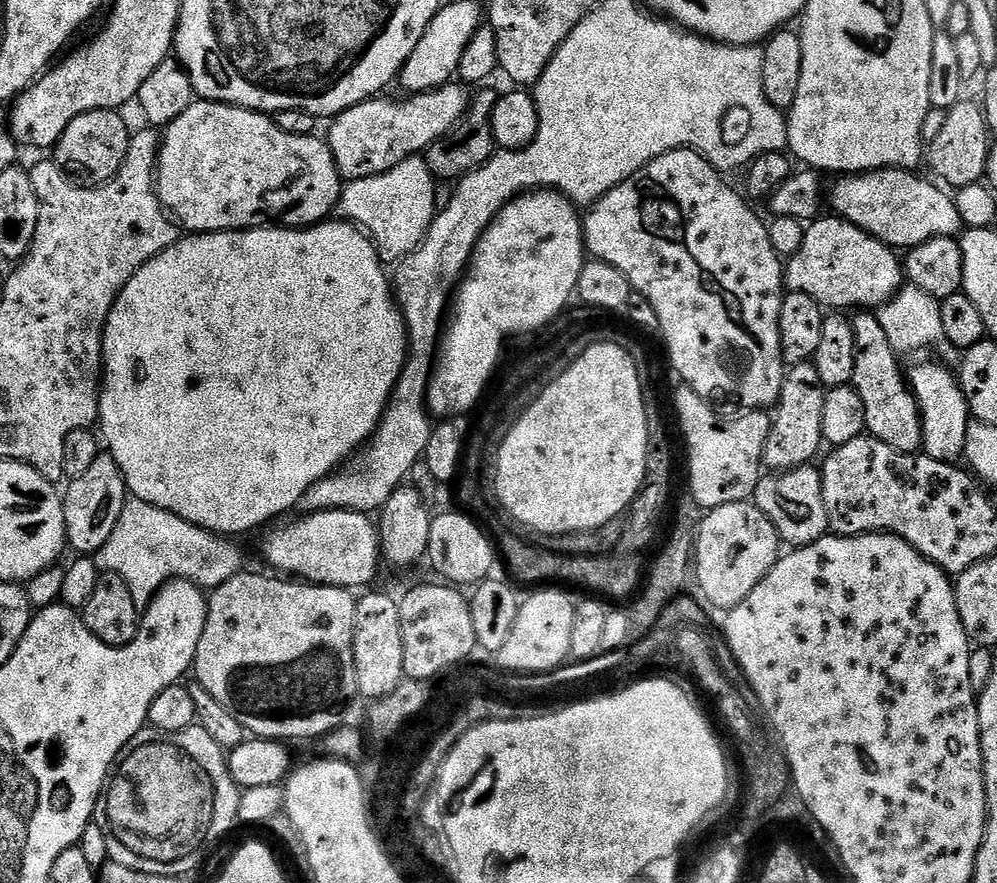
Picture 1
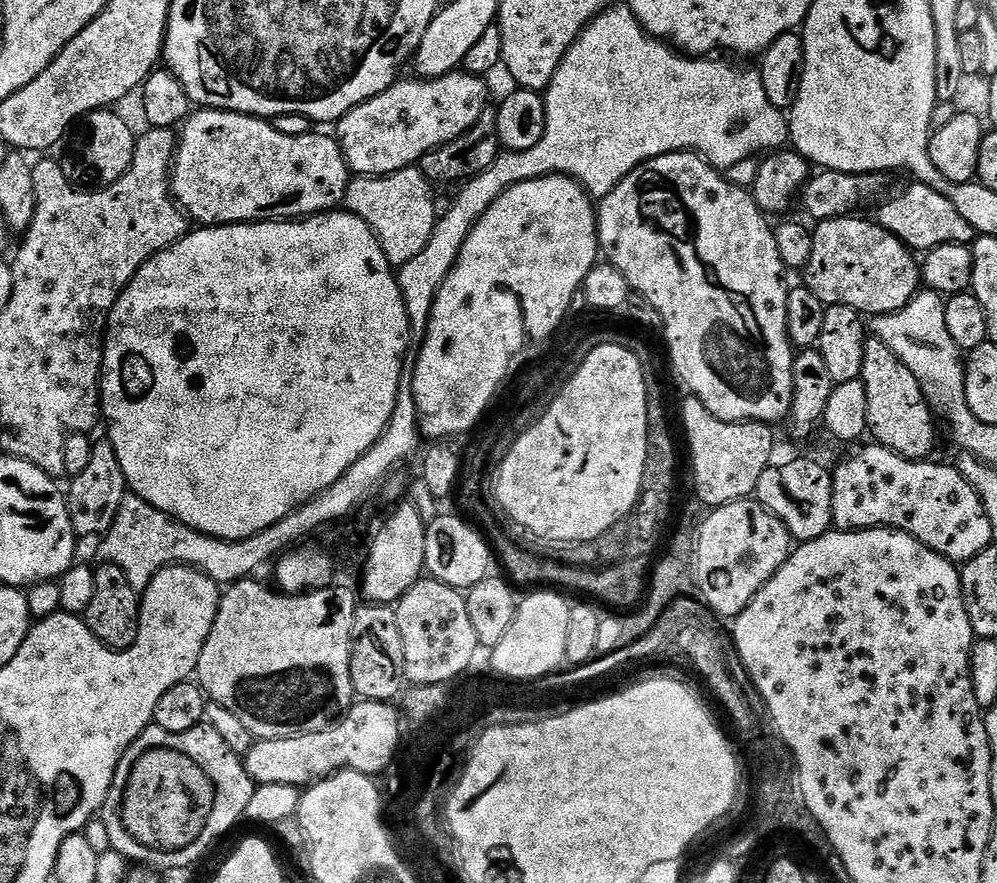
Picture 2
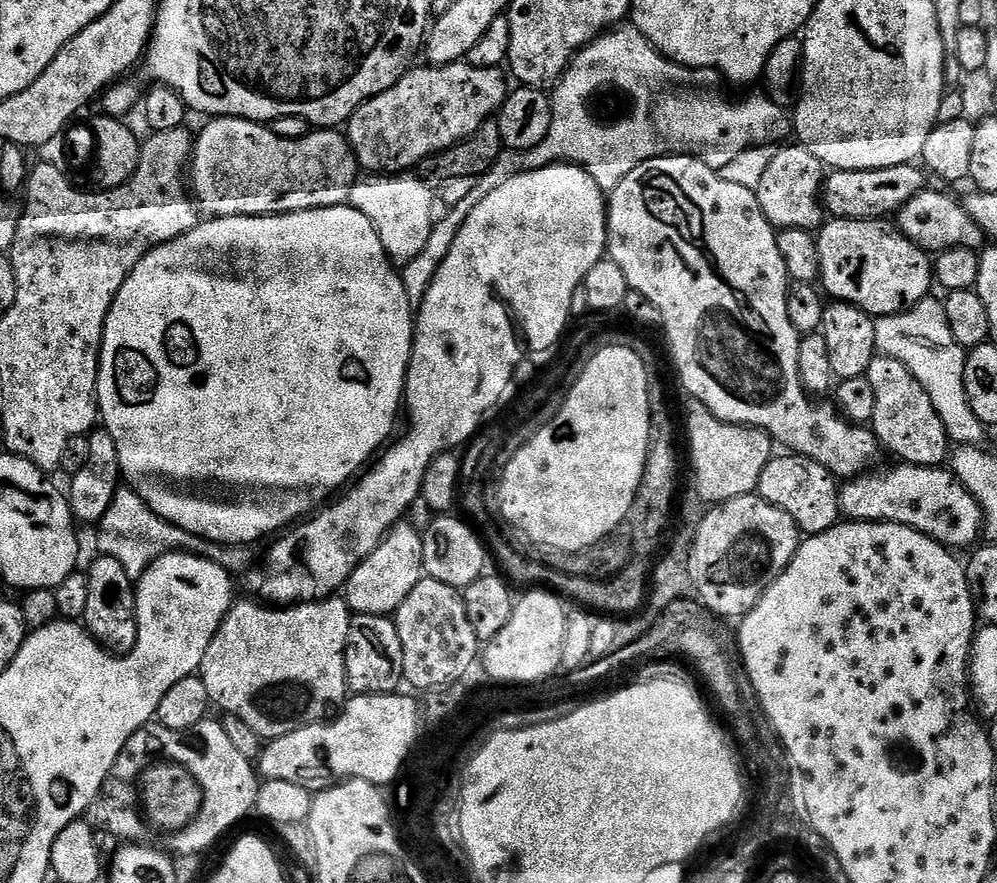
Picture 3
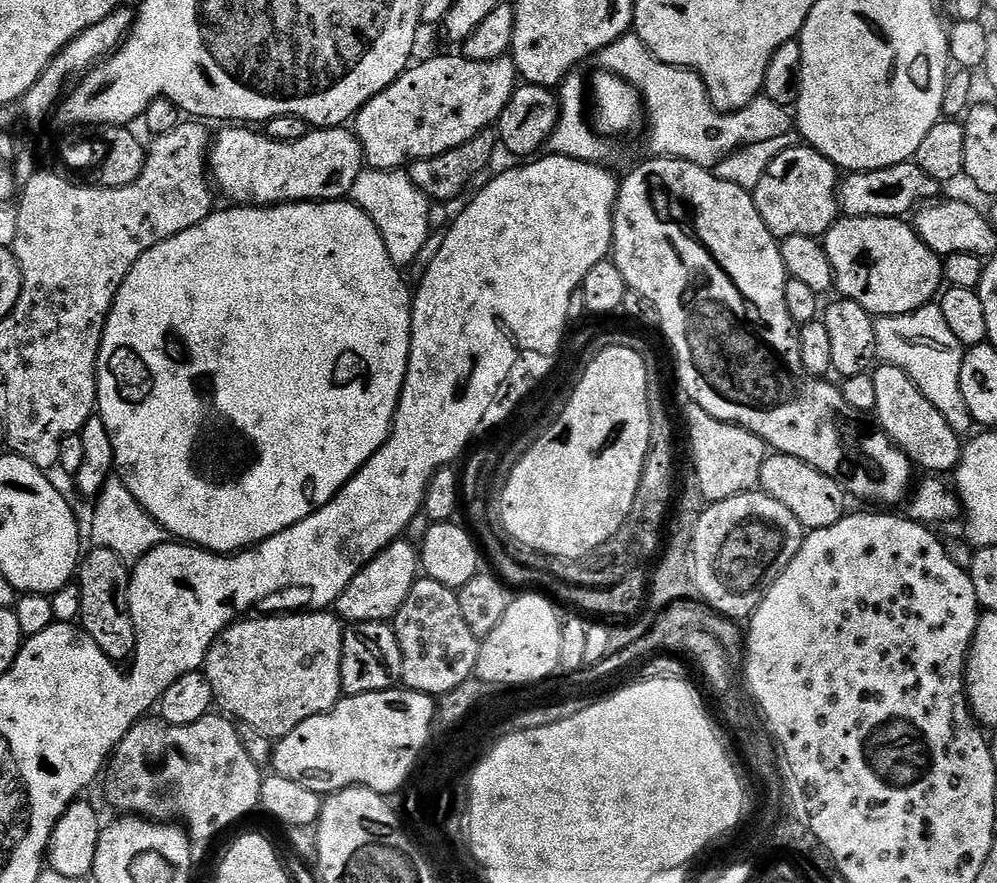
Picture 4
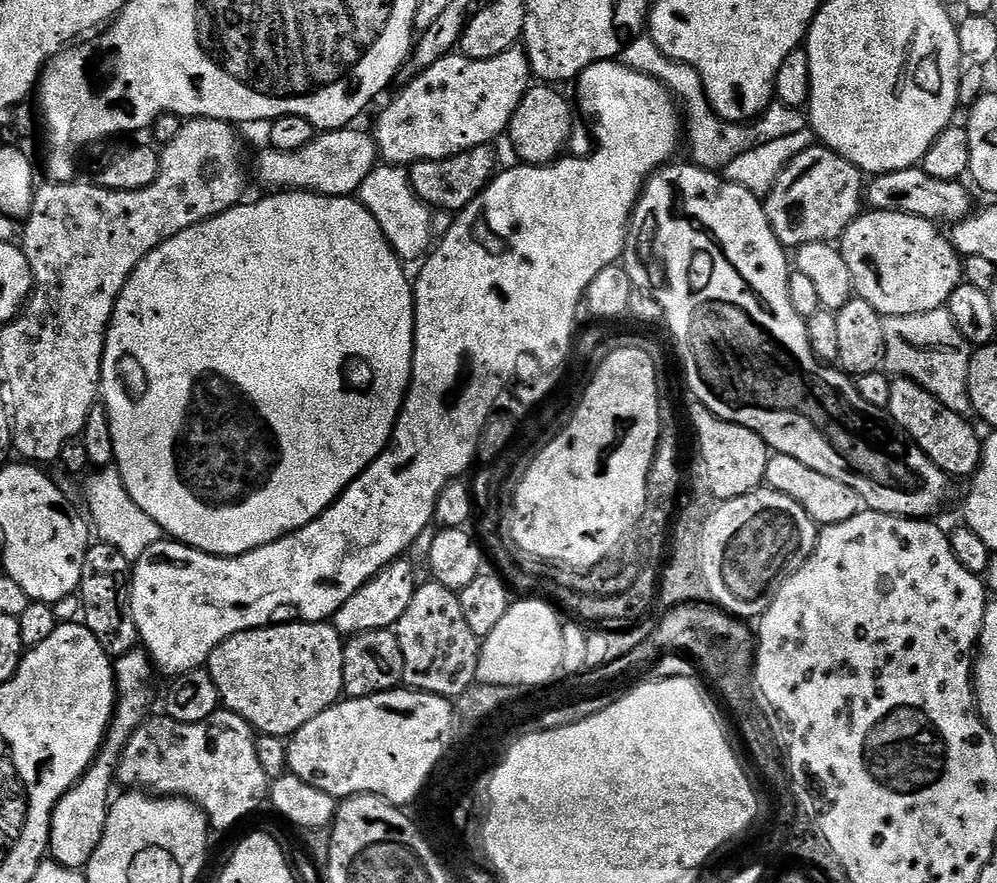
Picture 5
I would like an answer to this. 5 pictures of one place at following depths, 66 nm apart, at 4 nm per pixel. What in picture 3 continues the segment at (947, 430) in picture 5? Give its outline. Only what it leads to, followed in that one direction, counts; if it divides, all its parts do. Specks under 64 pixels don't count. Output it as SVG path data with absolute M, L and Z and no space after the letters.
M877 354L870 362L867 377L870 386L874 386L874 418L870 427L881 445L887 451L889 448L897 456L897 461L905 464L917 464L923 468L943 465L950 456L946 426L942 426L942 418L938 418L918 378L914 378L902 362L883 354Z

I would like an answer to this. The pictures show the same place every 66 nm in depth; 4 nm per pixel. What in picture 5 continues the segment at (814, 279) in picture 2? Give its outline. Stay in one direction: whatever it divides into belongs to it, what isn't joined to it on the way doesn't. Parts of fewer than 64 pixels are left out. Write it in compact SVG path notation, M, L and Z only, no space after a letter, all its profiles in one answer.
M865 211L853 222L838 241L841 254L850 266L852 287L861 300L870 302L881 316L909 316L926 314L930 310L945 307L954 290L964 280L962 257L951 239L939 232L937 225L926 218L911 216L905 212Z

